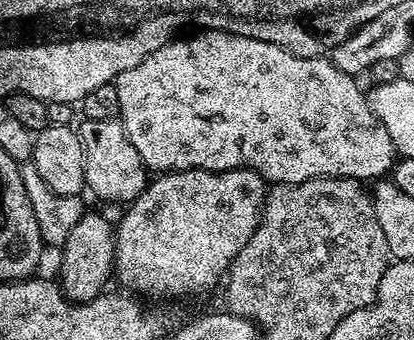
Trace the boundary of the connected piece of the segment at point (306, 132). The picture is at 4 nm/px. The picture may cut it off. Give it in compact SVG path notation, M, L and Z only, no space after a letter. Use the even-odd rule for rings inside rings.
M206 30L192 32L189 38L177 37L167 42L158 52L146 56L142 64L134 68L126 68L116 77L114 83L118 92L120 113L118 121L124 125L126 136L130 136L130 144L138 148L138 156L142 156L145 166L152 172L171 172L173 170L256 170L261 178L272 184L293 186L302 184L311 178L354 178L357 180L380 180L391 171L398 161L394 144L390 140L390 132L376 119L376 114L368 105L365 91L353 75L342 72L327 57L303 58L278 44L270 44L262 40L254 40L250 36L227 34L224 30Z

